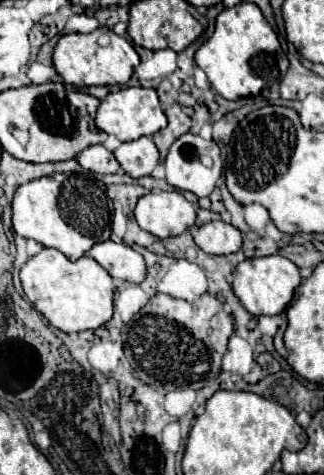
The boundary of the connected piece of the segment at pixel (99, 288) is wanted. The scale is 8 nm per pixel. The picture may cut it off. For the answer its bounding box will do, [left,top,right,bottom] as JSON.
[21,249,113,333]

